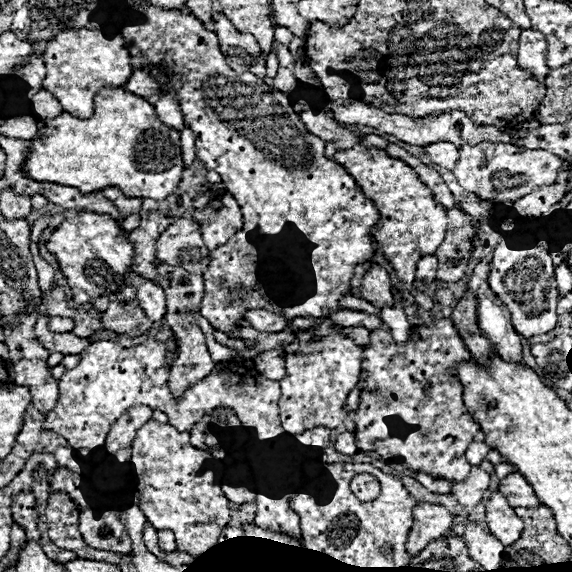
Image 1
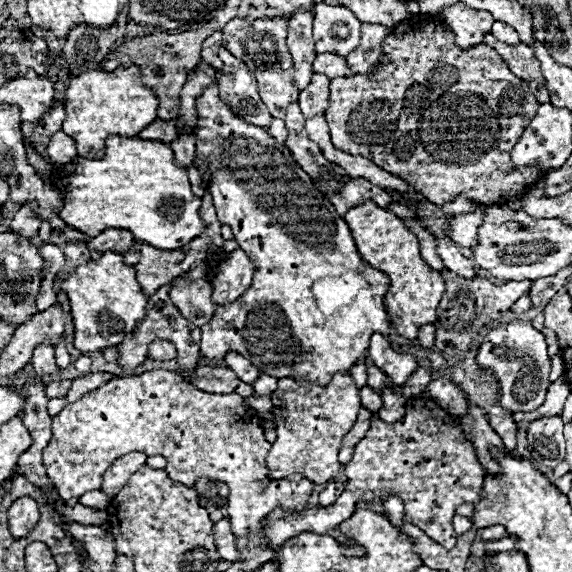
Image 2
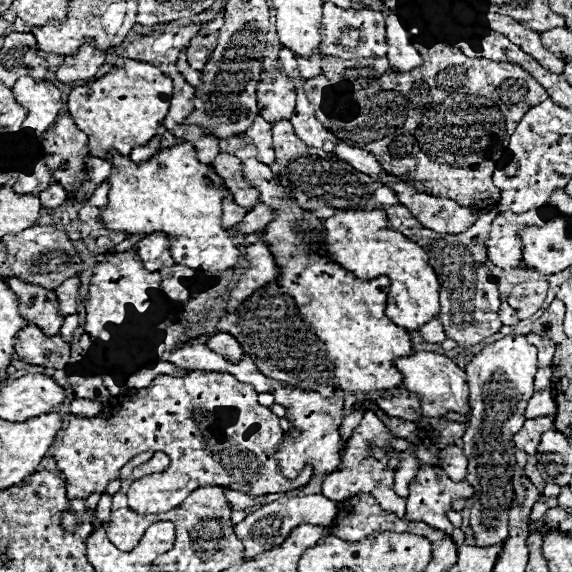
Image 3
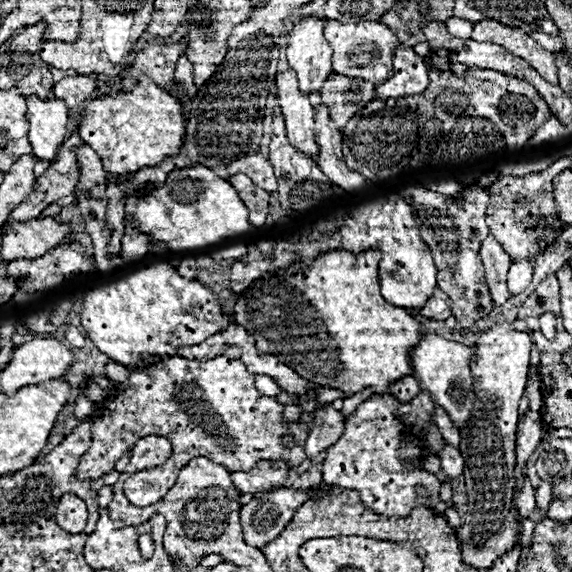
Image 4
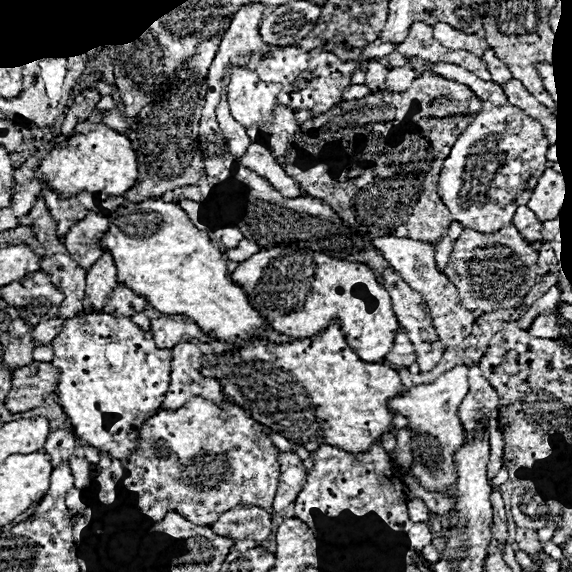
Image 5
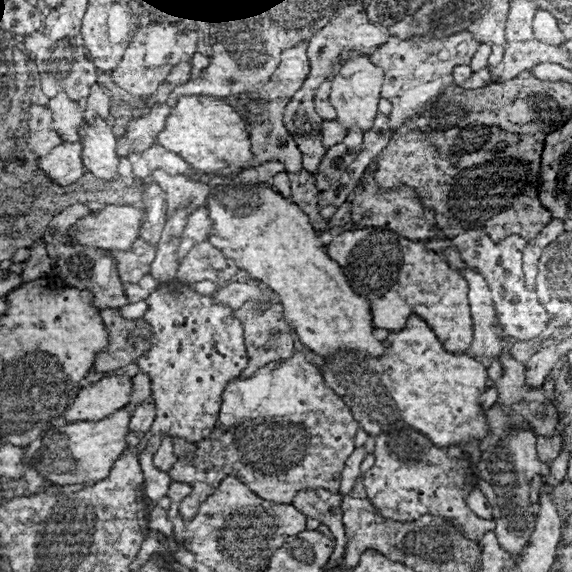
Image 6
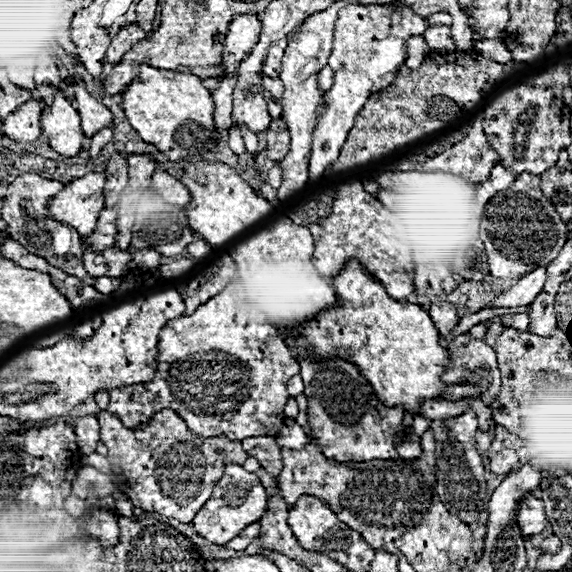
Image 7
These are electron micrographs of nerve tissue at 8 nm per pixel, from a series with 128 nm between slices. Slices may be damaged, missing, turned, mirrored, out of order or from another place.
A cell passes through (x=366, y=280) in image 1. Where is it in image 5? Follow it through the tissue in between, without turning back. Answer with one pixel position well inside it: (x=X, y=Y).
(x=432, y=409)

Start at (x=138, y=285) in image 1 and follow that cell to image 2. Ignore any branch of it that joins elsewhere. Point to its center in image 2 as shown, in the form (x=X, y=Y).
(x=160, y=350)

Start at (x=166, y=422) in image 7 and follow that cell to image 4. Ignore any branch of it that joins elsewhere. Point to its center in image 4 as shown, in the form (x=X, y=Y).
(x=202, y=510)

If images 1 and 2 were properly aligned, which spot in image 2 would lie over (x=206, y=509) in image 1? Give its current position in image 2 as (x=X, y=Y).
(x=189, y=559)

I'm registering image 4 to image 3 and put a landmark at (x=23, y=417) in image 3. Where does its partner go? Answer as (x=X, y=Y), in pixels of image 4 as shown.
(x=17, y=395)

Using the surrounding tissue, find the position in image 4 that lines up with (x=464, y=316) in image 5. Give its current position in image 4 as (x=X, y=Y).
(x=503, y=270)

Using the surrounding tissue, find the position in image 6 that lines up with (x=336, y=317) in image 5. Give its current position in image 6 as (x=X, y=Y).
(x=417, y=304)

